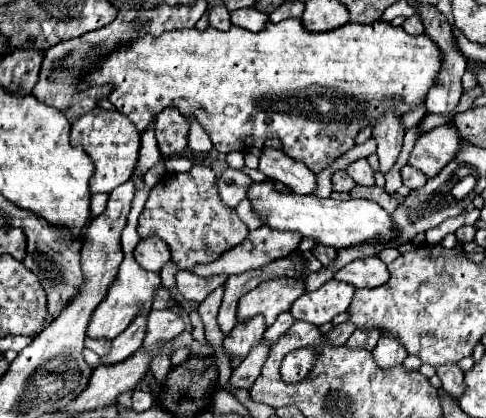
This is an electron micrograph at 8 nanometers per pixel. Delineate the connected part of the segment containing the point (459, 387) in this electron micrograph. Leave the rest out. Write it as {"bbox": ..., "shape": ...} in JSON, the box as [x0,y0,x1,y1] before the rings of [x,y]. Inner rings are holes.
{"bbox":[437,363,465,399],"shape":[[[449,363],[445,367],[437,367],[437,375],[445,387],[445,391],[453,397],[453,399],[459,399],[463,393],[465,393],[465,381],[463,381],[463,371]]]}

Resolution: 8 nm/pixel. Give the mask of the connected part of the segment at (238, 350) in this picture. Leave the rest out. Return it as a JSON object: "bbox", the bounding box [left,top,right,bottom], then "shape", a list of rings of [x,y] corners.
{"bbox":[223,319,267,359],"shape":[[[251,319],[249,323],[237,323],[235,329],[225,337],[223,349],[233,359],[245,359],[249,351],[261,343],[265,329],[267,327],[265,323],[261,323],[261,319]]]}

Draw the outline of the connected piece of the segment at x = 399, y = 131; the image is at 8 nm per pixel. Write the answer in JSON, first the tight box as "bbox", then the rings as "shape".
{"bbox":[373,111,405,175],"shape":[[[387,111],[383,119],[379,119],[373,127],[373,137],[377,139],[377,155],[379,155],[379,171],[383,175],[395,165],[401,147],[403,147],[405,129],[399,123],[397,111]]]}

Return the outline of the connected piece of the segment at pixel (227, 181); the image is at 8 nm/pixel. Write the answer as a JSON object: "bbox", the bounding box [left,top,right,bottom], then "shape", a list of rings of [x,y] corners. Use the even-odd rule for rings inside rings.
{"bbox":[217,169,251,207],"shape":[[[237,169],[223,171],[223,175],[217,181],[217,189],[219,189],[219,197],[221,197],[223,205],[237,207],[239,201],[245,199],[245,187],[249,183],[251,183],[251,179]]]}

